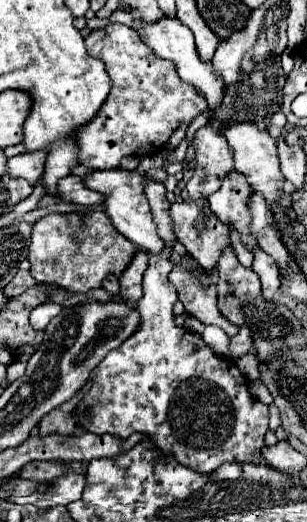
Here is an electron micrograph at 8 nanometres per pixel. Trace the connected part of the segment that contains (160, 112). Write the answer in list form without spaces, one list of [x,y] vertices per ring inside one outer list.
[[[112,24],[94,30],[86,38],[90,56],[100,58],[112,78],[112,90],[98,112],[98,118],[78,130],[80,162],[96,170],[118,168],[124,156],[148,156],[164,150],[168,138],[182,124],[190,124],[198,114],[208,110],[206,98],[194,86],[178,78],[174,62],[158,58],[138,36],[134,28]]]

